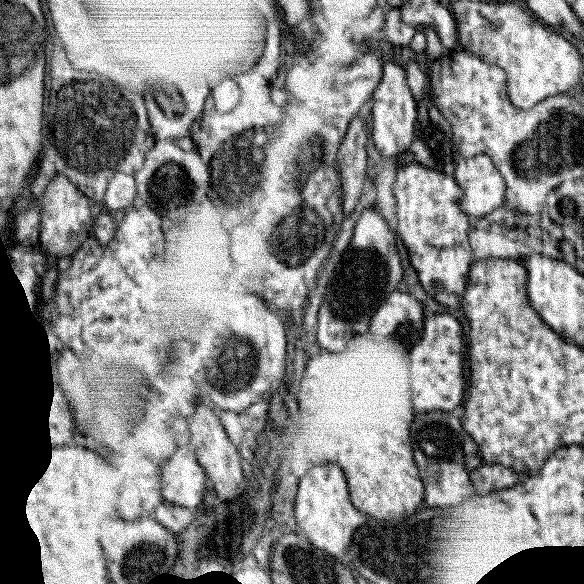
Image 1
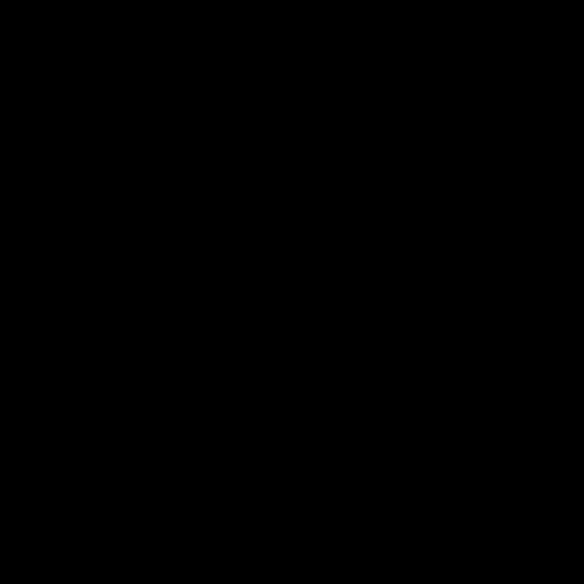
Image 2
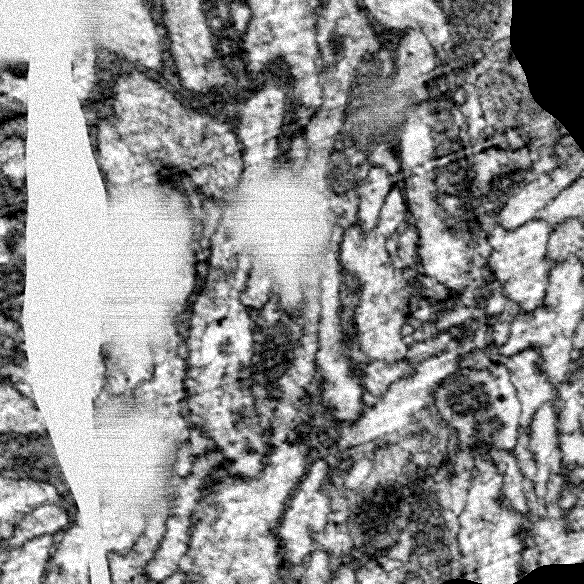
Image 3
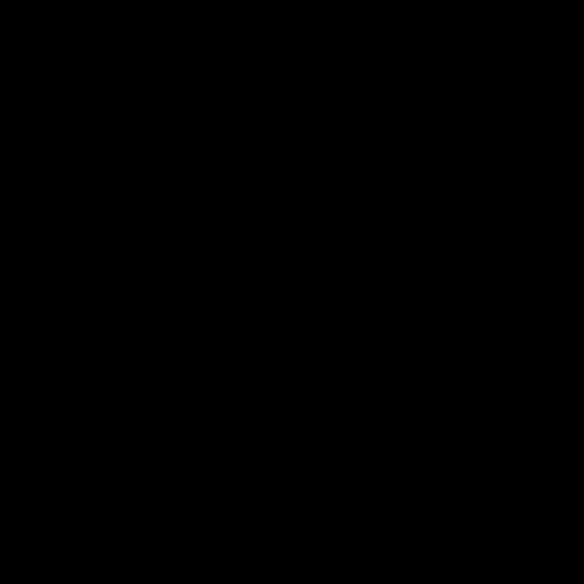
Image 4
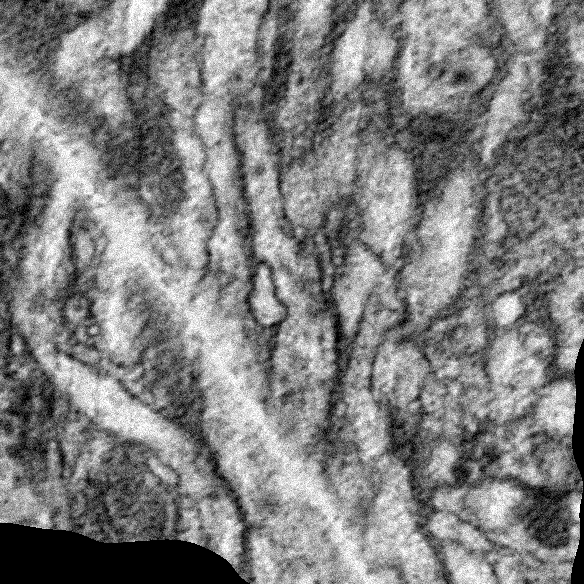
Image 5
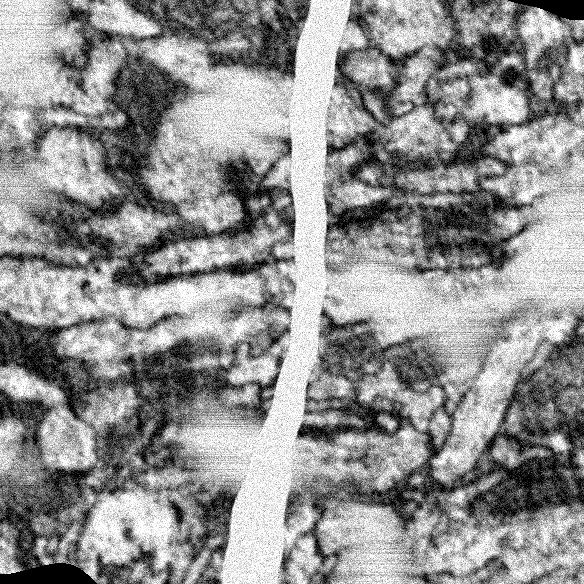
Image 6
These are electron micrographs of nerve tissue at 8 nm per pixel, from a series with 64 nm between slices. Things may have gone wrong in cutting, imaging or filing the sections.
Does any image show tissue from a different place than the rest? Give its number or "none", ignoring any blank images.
1

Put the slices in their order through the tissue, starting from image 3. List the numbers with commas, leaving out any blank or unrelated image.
3, 5, 6

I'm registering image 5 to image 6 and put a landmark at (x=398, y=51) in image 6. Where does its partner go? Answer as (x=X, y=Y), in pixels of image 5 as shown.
(x=490, y=357)

